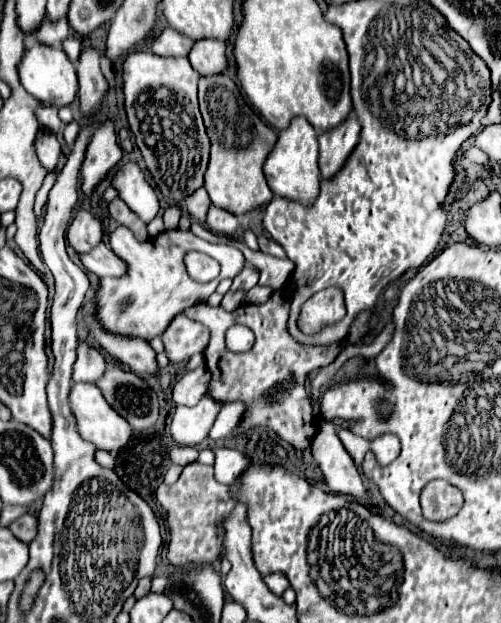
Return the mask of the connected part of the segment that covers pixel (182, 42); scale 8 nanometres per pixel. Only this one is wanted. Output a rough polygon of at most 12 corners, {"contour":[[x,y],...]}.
{"contour":[[166,26],[152,42],[158,56],[188,56],[194,42]]}

